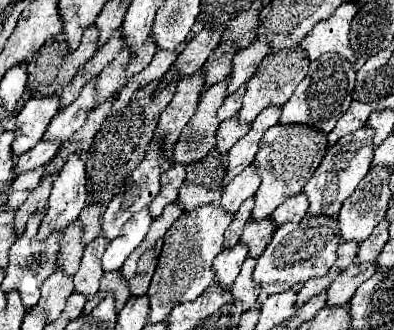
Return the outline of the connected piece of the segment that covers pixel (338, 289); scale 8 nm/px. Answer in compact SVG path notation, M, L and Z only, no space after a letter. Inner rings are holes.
M363 262L363 264L351 264L349 268L345 268L335 282L329 286L327 290L327 302L325 306L343 306L351 300L351 296L355 294L355 290L359 288L359 284L363 284L367 278L371 278L377 272L375 262Z

